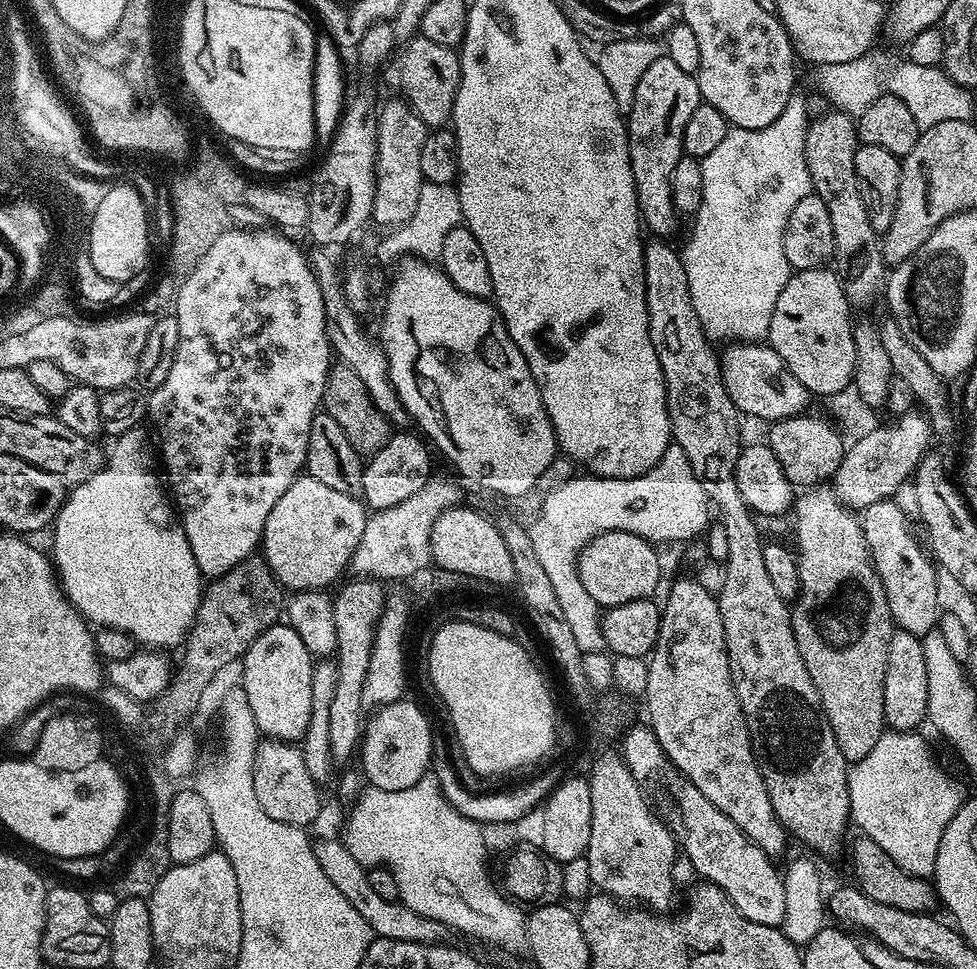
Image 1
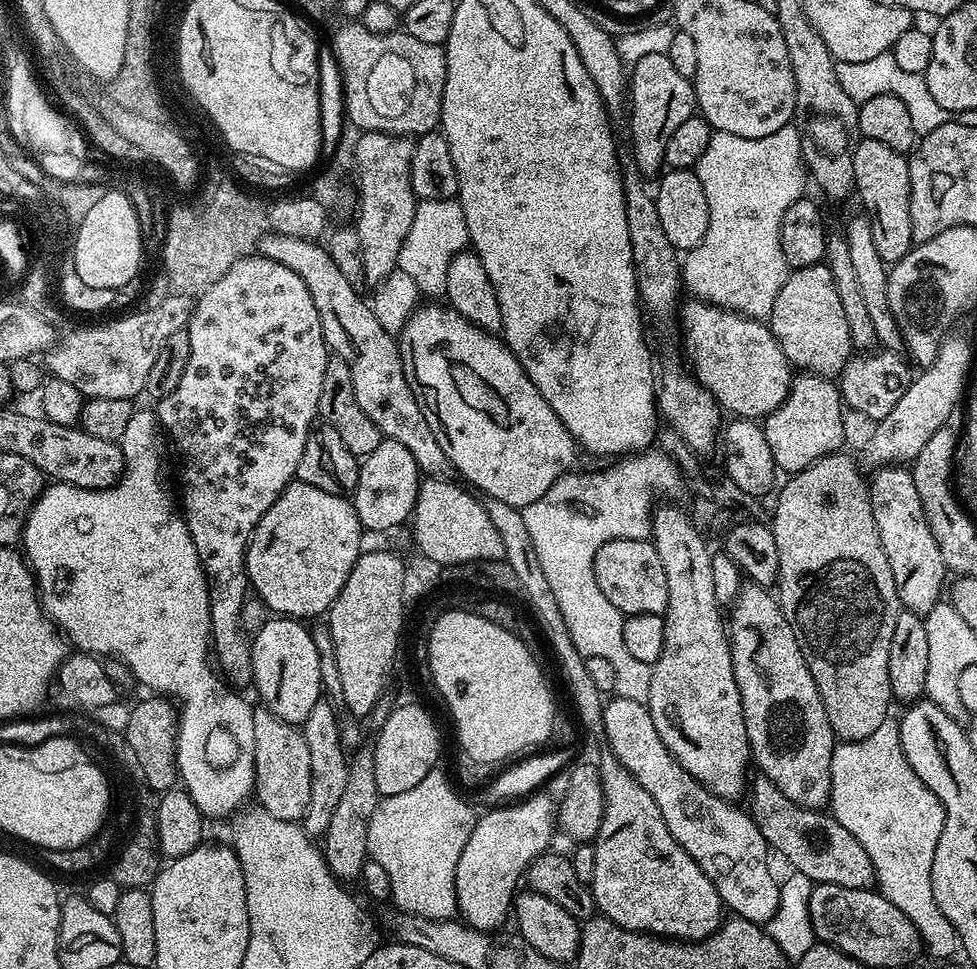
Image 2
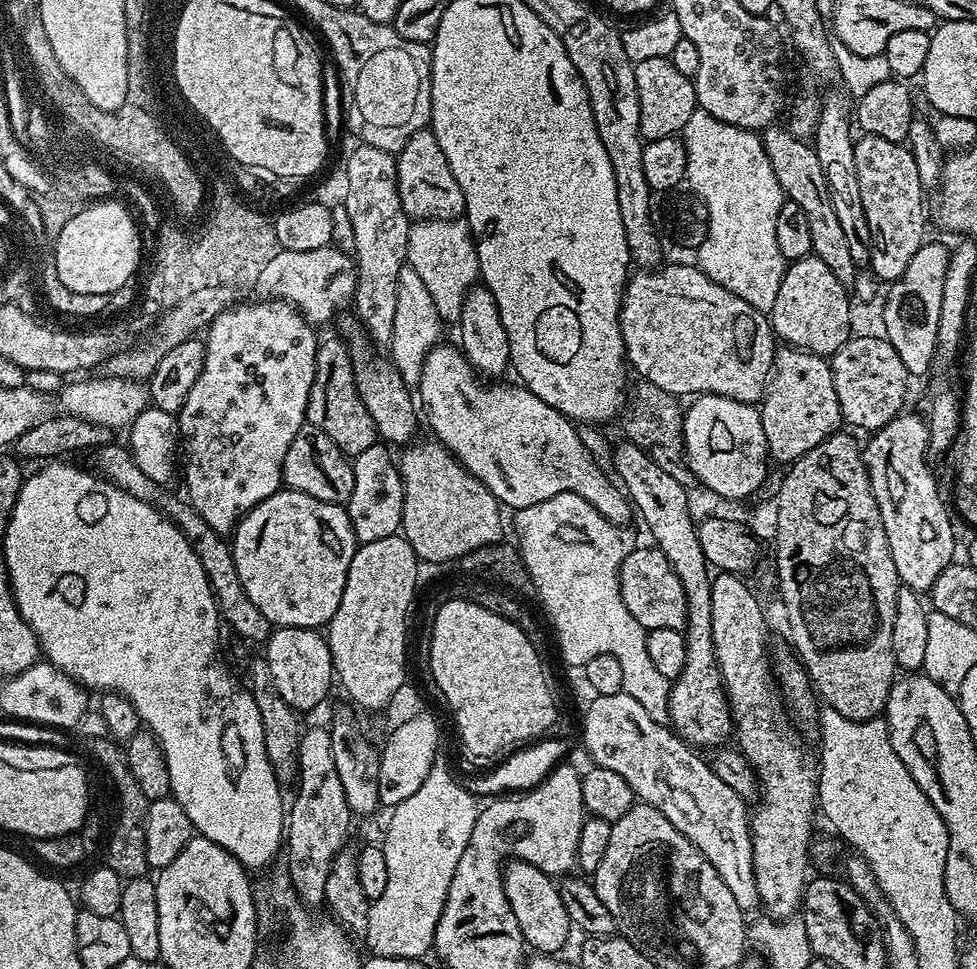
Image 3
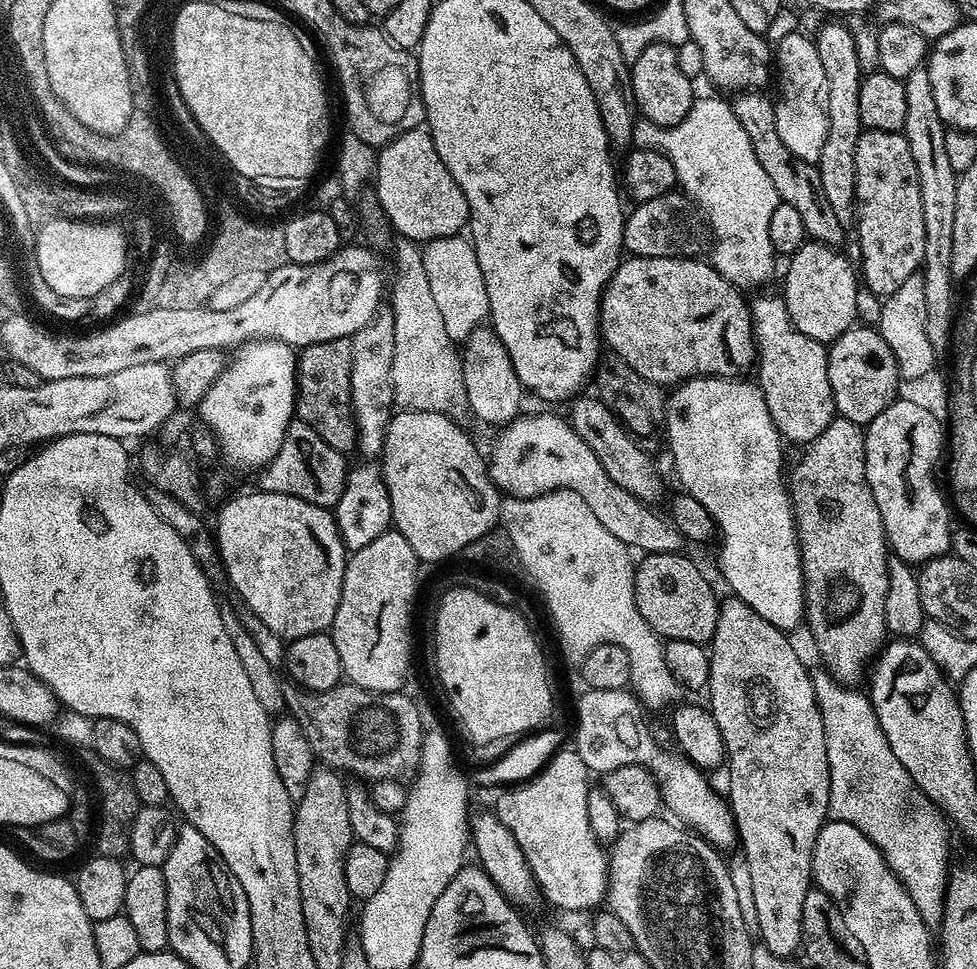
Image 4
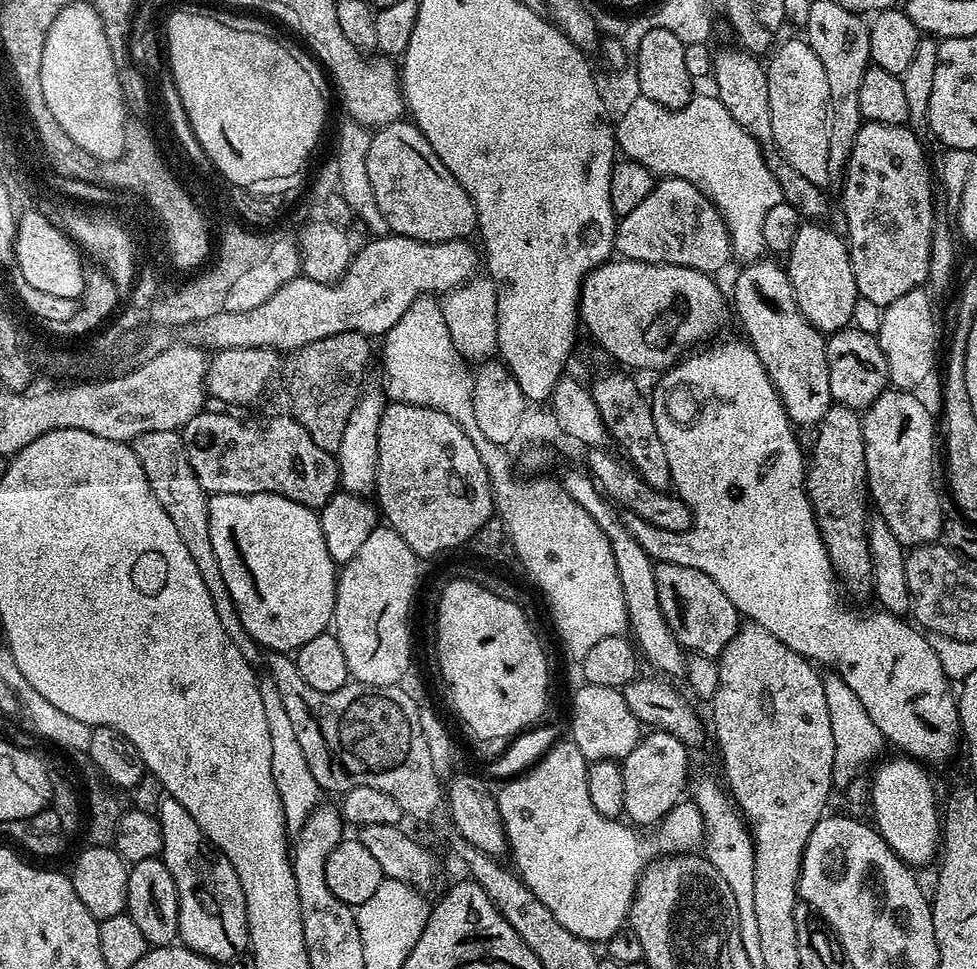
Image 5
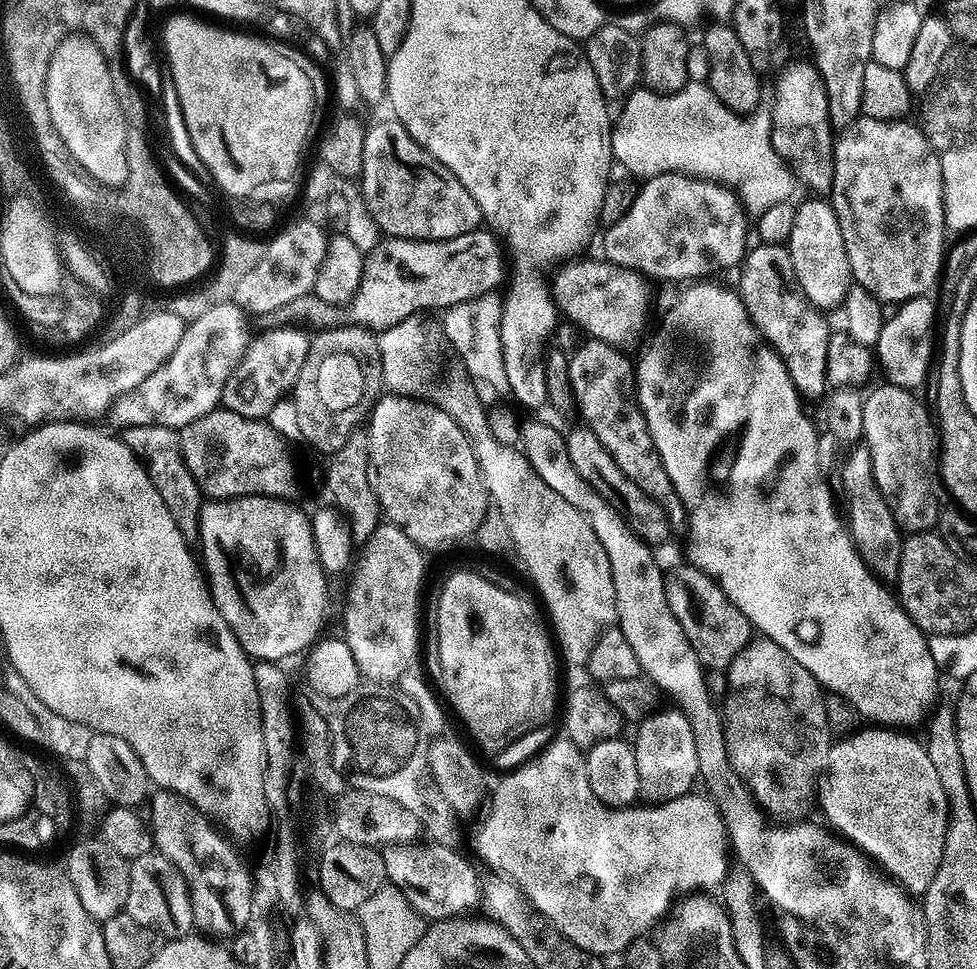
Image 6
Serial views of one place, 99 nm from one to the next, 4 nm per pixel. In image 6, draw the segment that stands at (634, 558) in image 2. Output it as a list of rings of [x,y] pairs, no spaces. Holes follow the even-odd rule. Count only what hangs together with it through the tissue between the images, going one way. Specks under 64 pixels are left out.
[[[689,566],[669,571],[665,575],[664,585],[666,602],[670,602],[674,618],[682,622],[682,630],[686,630],[686,638],[690,638],[705,669],[727,670],[754,640],[754,629],[746,614],[742,614],[742,610],[738,610],[738,606],[726,598],[719,584],[701,568]]]

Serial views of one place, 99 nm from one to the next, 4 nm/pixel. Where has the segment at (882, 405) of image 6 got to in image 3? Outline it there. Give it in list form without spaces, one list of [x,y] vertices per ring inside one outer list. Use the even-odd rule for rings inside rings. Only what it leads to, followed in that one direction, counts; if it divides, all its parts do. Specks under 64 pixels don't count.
[[[901,414],[889,424],[882,426],[879,432],[867,437],[868,445],[863,445],[864,464],[868,468],[870,486],[878,502],[878,514],[882,514],[882,526],[886,526],[886,542],[890,542],[890,558],[894,558],[894,570],[898,570],[901,585],[917,594],[931,593],[938,574],[953,563],[956,552],[956,532],[952,529],[952,520],[948,517],[948,508],[940,497],[940,488],[928,469],[928,426],[923,416]]]

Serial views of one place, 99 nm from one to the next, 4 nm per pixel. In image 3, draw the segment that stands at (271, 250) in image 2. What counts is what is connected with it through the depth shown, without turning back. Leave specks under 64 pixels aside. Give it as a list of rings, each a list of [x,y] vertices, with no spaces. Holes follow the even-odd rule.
[[[341,315],[338,320],[339,324],[339,339],[343,340],[350,350],[358,394],[362,398],[366,410],[370,410],[370,418],[374,418],[377,437],[389,445],[400,444],[399,446],[407,446],[413,443],[417,439],[416,416],[418,420],[418,404],[413,393],[412,396],[408,393],[411,392],[409,385],[405,384],[398,374],[398,370],[392,364],[391,359],[379,360],[372,353],[374,345],[368,338],[368,331],[363,328],[355,315]]]

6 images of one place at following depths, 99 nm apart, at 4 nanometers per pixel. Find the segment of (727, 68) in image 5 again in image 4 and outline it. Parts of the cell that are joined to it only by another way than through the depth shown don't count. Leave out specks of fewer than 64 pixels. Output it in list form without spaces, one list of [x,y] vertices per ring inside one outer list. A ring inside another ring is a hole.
[[[745,90],[731,97],[732,113],[738,122],[742,122],[742,130],[746,130],[746,138],[750,138],[750,146],[754,146],[754,158],[766,174],[770,174],[770,182],[774,182],[774,190],[778,190],[781,204],[794,206],[802,218],[802,226],[806,226],[806,237],[822,244],[843,245],[846,225],[838,222],[830,201],[822,191],[820,169],[815,163],[808,163],[796,157],[786,148],[778,134],[777,119],[773,97],[763,96],[760,90]]]

